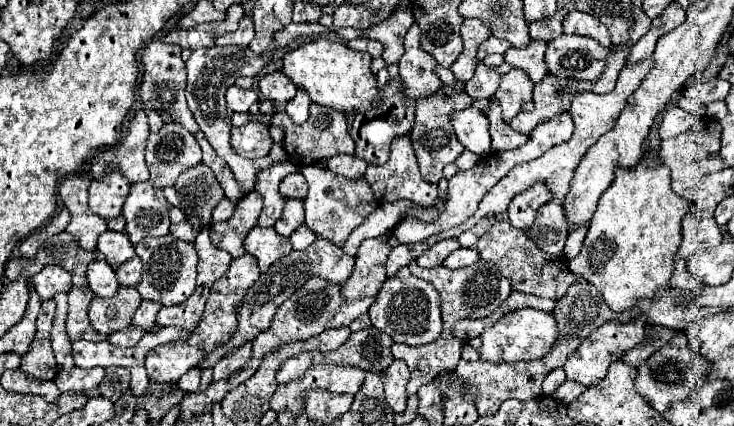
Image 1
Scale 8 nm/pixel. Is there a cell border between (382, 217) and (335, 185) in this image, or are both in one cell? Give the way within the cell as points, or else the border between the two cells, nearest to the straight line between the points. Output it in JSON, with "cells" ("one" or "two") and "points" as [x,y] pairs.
{"cells":"two","points":[[342,247],[351,235],[351,232],[357,226],[363,225],[363,222],[366,222],[366,219],[381,204]]}

